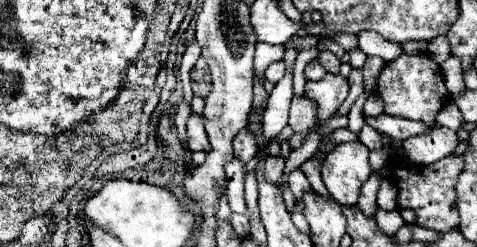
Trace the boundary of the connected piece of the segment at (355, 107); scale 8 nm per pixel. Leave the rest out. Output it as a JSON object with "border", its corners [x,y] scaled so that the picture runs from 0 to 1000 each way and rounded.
{"border":[[[763,372],[763,381],[738,421],[734,462],[730,462],[730,518],[734,518],[746,551],[755,551],[755,526],[759,526],[759,510],[763,510],[763,453],[759,453],[759,429],[763,429],[763,413],[767,413],[771,389],[776,389],[776,381]]]}

